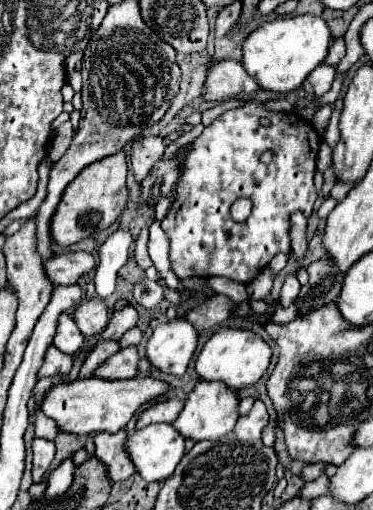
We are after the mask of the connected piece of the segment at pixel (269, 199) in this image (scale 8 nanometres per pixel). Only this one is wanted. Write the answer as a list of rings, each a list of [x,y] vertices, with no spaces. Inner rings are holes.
[[[254,100],[224,112],[210,126],[206,126],[204,132],[192,144],[188,144],[186,152],[182,154],[182,174],[176,182],[172,206],[162,220],[162,228],[170,238],[170,270],[182,280],[194,276],[226,276],[242,284],[252,282],[278,252],[290,250],[290,212],[302,210],[306,216],[312,212],[316,202],[314,172],[318,148],[320,136],[308,120],[296,112],[272,112],[262,102]],[[264,118],[270,120],[270,126],[264,126]],[[266,150],[274,154],[270,164],[262,164],[258,160]],[[238,198],[250,198],[254,202],[252,214],[246,222],[234,222],[230,218],[230,206]]]

